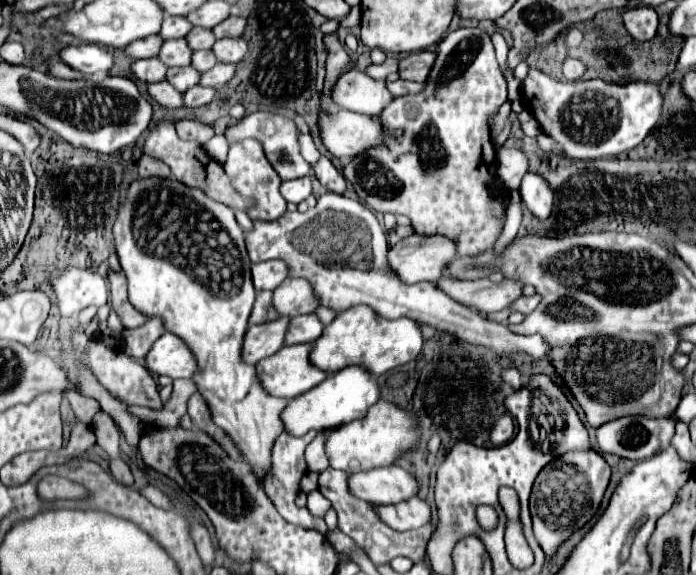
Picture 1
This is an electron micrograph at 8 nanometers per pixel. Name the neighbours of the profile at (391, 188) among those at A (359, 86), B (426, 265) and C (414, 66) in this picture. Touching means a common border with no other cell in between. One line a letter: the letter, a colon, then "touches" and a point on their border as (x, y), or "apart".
A: touches (384, 108)
B: touches (445, 236)
C: touches (432, 66)

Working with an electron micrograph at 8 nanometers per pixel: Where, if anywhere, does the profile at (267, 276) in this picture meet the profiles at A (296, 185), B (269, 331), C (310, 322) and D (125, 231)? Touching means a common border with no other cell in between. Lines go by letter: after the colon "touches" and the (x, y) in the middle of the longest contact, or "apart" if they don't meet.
A: apart
B: apart
C: apart
D: touches (252, 279)

